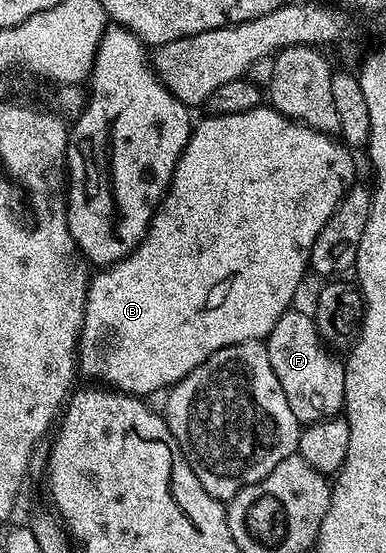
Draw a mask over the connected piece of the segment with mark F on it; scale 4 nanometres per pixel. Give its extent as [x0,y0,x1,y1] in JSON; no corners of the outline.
[266,308,344,424]

